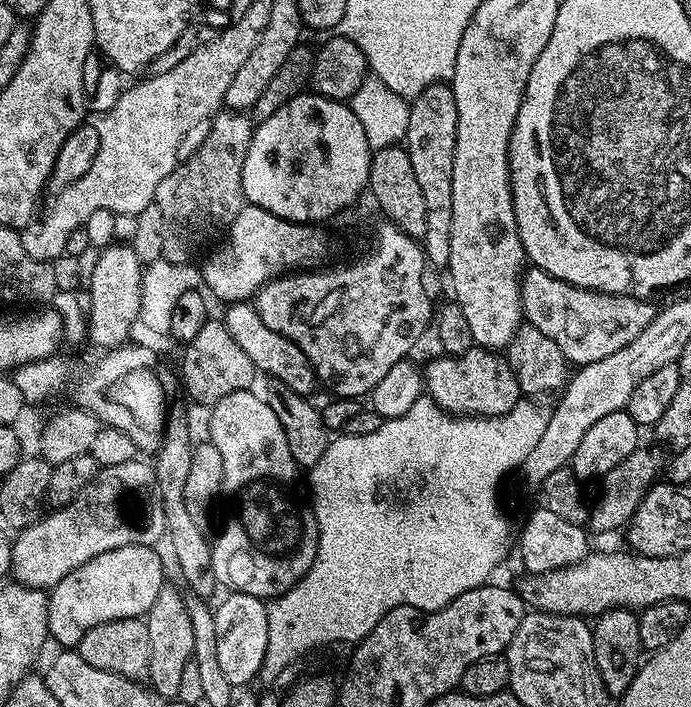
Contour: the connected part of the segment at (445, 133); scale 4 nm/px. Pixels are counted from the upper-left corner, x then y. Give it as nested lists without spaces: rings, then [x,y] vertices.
[[[447,83],[431,84],[411,101],[409,125],[402,141],[408,149],[410,163],[418,177],[418,187],[422,189],[422,199],[426,201],[426,234],[423,250],[427,263],[440,270],[447,269],[450,258],[450,226],[454,222],[454,146],[460,138],[460,111],[454,102],[454,94]]]

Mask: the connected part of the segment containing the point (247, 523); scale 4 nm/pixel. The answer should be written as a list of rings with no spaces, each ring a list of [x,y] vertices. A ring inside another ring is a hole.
[[[255,391],[235,392],[226,394],[218,403],[211,405],[208,416],[208,436],[207,439],[214,446],[218,446],[218,451],[222,453],[222,470],[224,471],[223,495],[228,495],[228,504],[232,509],[228,512],[228,521],[224,524],[224,529],[217,534],[216,540],[211,541],[212,545],[212,565],[214,566],[214,578],[221,589],[241,592],[242,594],[259,596],[261,598],[275,598],[282,595],[286,590],[295,586],[303,576],[308,573],[314,558],[318,554],[318,522],[314,518],[311,507],[300,501],[300,488],[302,492],[302,480],[296,477],[298,465],[294,462],[294,454],[290,454],[290,442],[286,442],[286,430],[282,430],[282,422],[278,422],[278,414],[270,410],[263,395]]]

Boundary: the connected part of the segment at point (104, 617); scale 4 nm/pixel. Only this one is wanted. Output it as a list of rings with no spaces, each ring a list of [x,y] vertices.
[[[131,544],[90,558],[78,570],[66,574],[50,590],[48,598],[48,634],[60,646],[76,646],[86,630],[102,622],[122,618],[140,618],[154,606],[158,590],[166,586],[164,564],[155,547]]]

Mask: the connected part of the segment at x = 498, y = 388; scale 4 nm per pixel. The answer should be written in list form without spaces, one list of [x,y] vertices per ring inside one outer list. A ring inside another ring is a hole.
[[[473,346],[469,352],[459,353],[455,358],[448,354],[441,357],[441,360],[430,361],[428,368],[426,364],[423,373],[427,395],[431,396],[435,404],[445,412],[450,412],[454,416],[501,416],[522,399],[518,378],[499,351]]]

